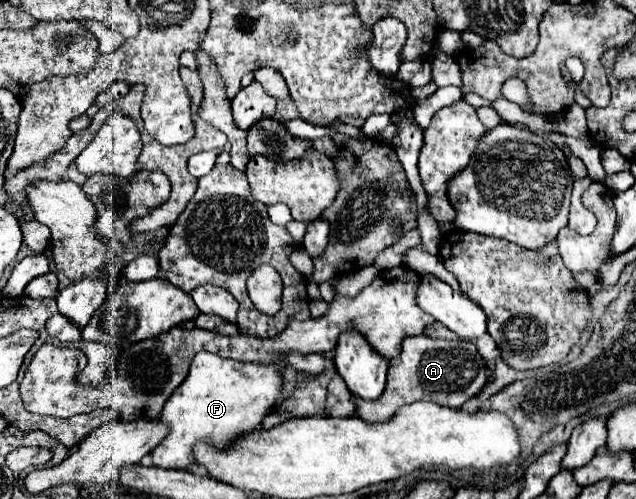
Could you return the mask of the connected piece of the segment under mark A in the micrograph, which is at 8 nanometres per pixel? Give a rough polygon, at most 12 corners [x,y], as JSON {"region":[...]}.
{"region":[[408,336],[378,400],[360,418],[388,422],[428,400],[460,408],[486,384],[466,340]]}

